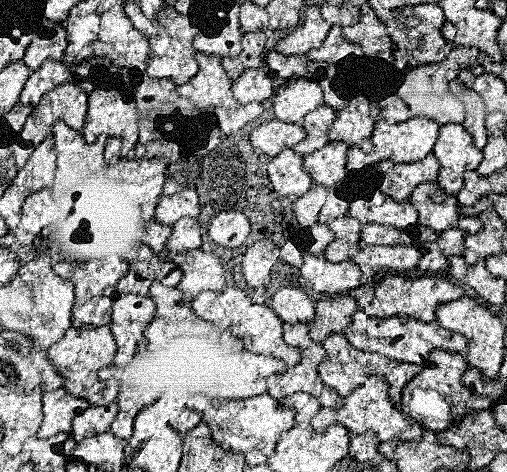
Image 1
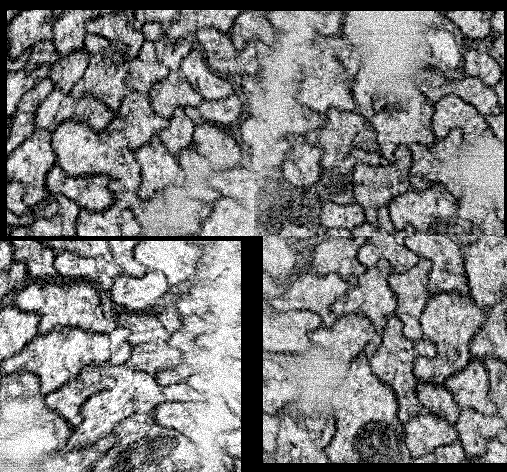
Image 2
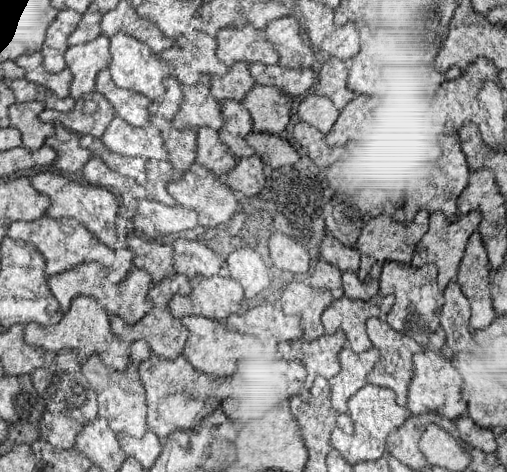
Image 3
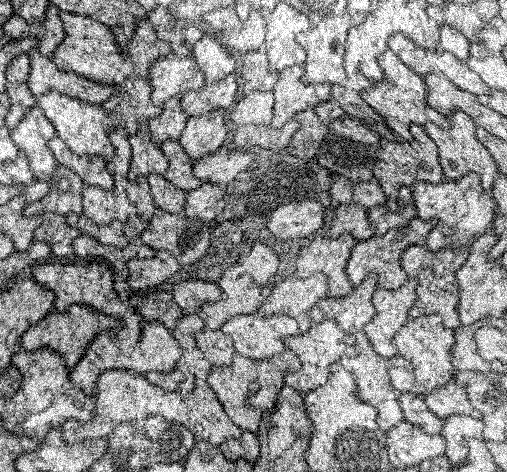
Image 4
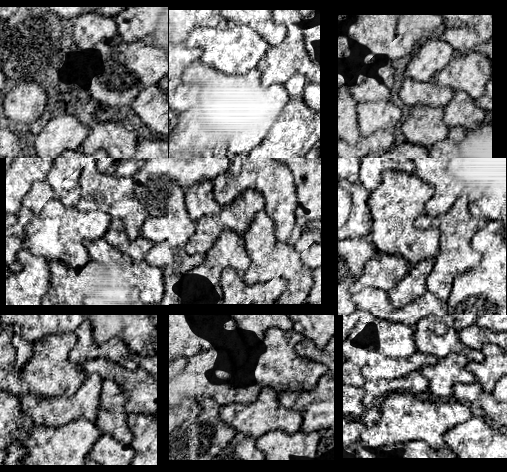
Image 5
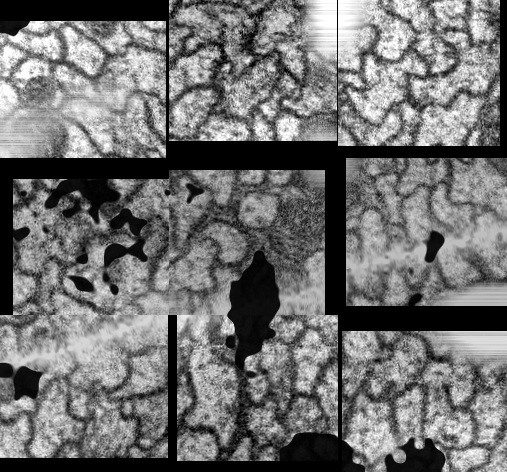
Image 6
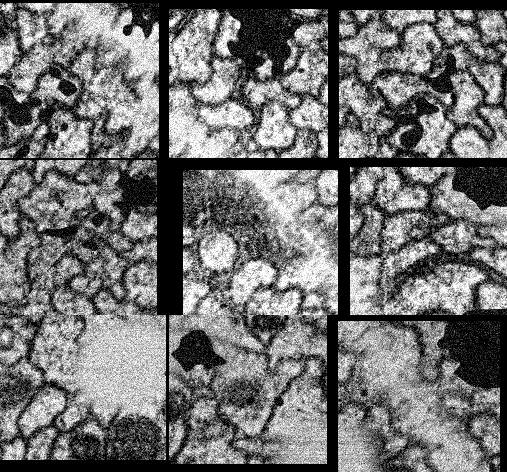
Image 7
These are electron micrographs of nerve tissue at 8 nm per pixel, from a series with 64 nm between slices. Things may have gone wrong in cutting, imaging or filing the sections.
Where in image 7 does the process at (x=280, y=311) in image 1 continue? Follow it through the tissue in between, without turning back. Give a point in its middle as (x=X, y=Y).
(x=306, y=274)

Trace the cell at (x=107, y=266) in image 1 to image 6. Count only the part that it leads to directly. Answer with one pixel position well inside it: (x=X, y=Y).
(x=224, y=23)

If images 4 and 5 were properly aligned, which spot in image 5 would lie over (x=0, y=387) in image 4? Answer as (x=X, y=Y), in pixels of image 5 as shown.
(x=315, y=357)

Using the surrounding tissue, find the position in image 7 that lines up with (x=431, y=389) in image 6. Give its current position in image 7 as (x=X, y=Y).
(x=383, y=74)

